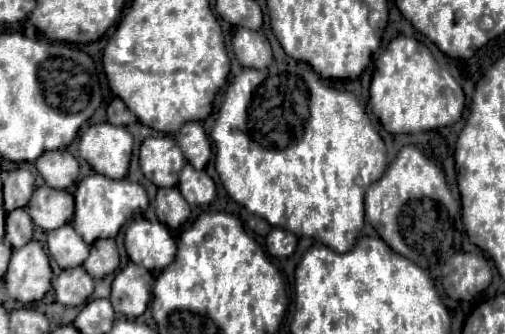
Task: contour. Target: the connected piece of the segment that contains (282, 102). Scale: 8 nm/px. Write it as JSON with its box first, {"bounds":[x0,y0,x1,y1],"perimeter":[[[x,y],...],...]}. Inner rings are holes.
{"bounds":[210,59,387,253],"perimeter":[[[288,59],[284,63],[272,63],[268,69],[258,71],[258,69],[244,69],[240,75],[236,75],[232,79],[232,83],[226,87],[224,95],[222,95],[222,113],[218,111],[218,119],[210,131],[210,137],[216,145],[216,171],[220,175],[220,181],[224,185],[224,189],[230,193],[230,197],[244,205],[250,213],[264,217],[270,225],[274,227],[286,227],[292,233],[302,233],[308,237],[314,237],[316,241],[324,243],[326,247],[330,247],[336,253],[346,253],[352,249],[352,245],[356,243],[356,237],[364,225],[364,193],[366,189],[378,181],[387,168],[386,145],[382,141],[382,137],[378,135],[378,131],[372,127],[370,117],[364,111],[364,105],[358,101],[358,97],[350,91],[338,91],[334,87],[328,87],[320,75],[316,75],[312,71],[312,67],[308,63],[302,61],[294,61]]]}

